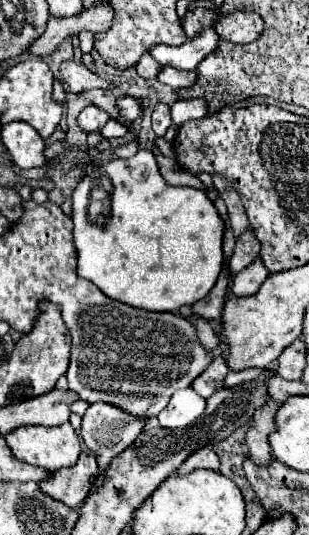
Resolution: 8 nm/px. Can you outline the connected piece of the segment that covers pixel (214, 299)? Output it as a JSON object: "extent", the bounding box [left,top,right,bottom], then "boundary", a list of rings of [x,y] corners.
{"extent":[192,271,228,321],"boundary":[[[222,271],[214,289],[198,303],[192,305],[192,313],[204,321],[220,321],[220,313],[224,307],[224,293],[228,285],[228,273]]]}

